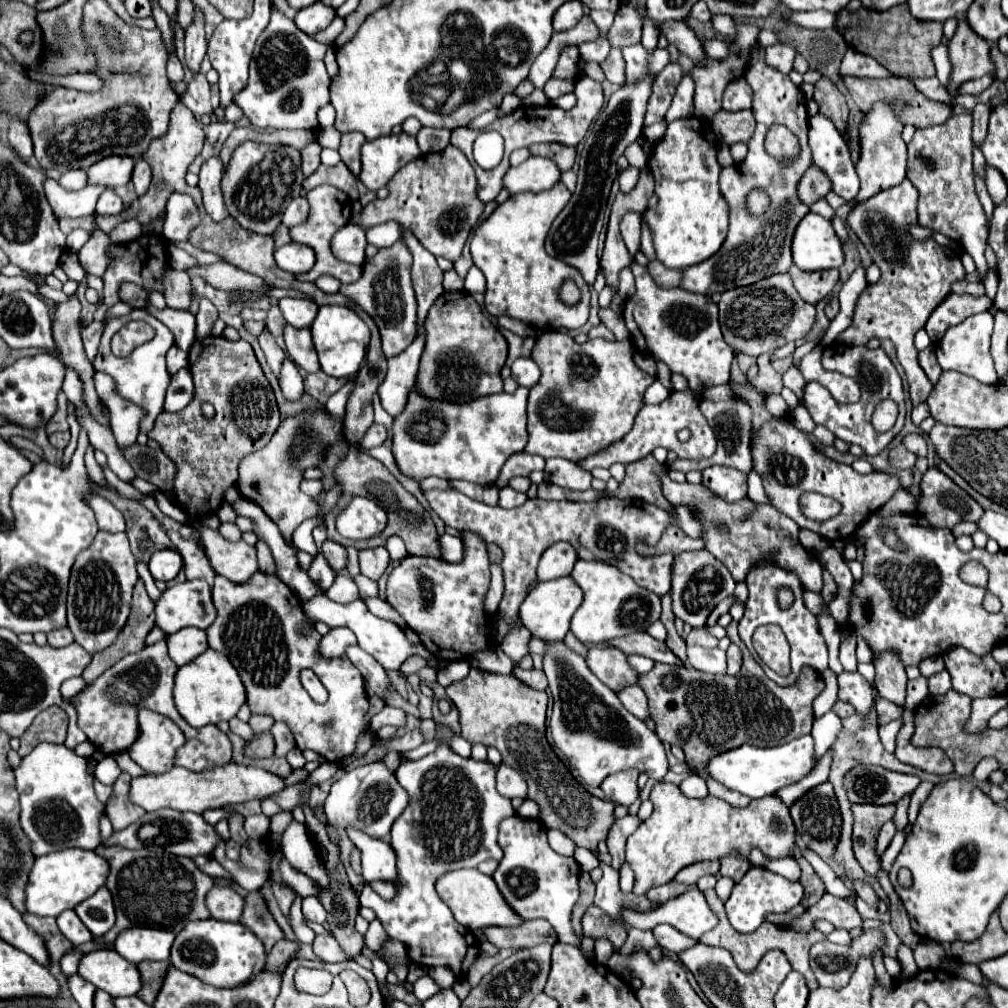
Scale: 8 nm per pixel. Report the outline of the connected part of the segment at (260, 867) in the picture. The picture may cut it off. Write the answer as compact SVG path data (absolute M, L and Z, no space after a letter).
M249 840L241 848L243 866L225 856L225 842L217 844L213 858L235 876L235 880L241 888L245 888L249 892L263 888L265 880L269 878L269 854L267 854L267 848L263 846L263 842Z

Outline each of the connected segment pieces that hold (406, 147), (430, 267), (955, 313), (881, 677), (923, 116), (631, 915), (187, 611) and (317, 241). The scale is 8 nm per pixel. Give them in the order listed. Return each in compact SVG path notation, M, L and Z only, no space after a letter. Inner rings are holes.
M405 132L401 134L387 134L375 140L367 140L361 148L361 164L363 170L359 180L373 192L383 188L393 174L405 166L407 162L421 156L415 136Z
M401 228L401 236L409 252L413 254L413 268L411 268L411 282L413 290L417 294L417 304L419 304L419 320L417 326L425 326L425 316L431 308L431 304L443 294L443 270L437 266L435 256L421 246L421 242L405 228Z
M951 294L951 296L947 296L947 302L939 304L939 308L931 314L931 318L925 324L925 330L927 330L929 338L933 340L933 344L937 344L937 340L945 334L947 328L963 322L965 318L969 318L973 314L989 310L991 304L993 302L987 296L971 298L971 296Z
M883 650L875 658L875 690L881 698L905 708L905 686L907 686L907 676L905 676L905 666L901 664L899 656L893 650Z
M843 76L849 94L853 98L853 102L859 106L861 112L869 112L873 108L875 102L885 102L885 104L893 104L891 110L895 112L897 120L903 124L911 124L915 128L927 128L927 126L935 126L935 124L943 124L949 116L951 116L951 108L947 104L941 102L933 102L929 98L925 98L909 80L905 78L889 78L889 80L875 80L875 78L855 78L855 76Z
M689 888L681 896L663 902L653 912L639 913L627 909L622 911L622 917L625 923L643 930L667 922L685 936L695 936L695 940L713 930L719 922L719 918L709 908L703 892L697 888Z
M205 580L173 584L155 602L155 616L157 616L157 626L165 634L179 632L181 628L187 626L207 630L217 618L209 584Z
M323 184L323 186L317 186L317 188L313 188L313 190L307 192L307 202L309 202L309 206L311 206L311 216L309 216L307 224L295 226L295 228L291 228L289 232L291 232L291 240L301 242L301 244L309 244L309 246L315 250L317 262L315 262L315 266L313 266L309 272L299 274L297 280L301 280L301 282L313 282L313 280L317 280L317 278L323 276L323 274L331 274L331 276L335 276L337 280L341 280L343 284L357 282L363 268L361 268L361 266L355 266L355 264L341 262L341 260L337 260L337 258L333 256L333 252L331 252L331 238L333 238L333 234L335 234L343 224L347 224L347 222L351 220L351 200L349 200L349 196L347 196L343 190L339 190L339 188L333 188L333 186L329 186L329 184Z

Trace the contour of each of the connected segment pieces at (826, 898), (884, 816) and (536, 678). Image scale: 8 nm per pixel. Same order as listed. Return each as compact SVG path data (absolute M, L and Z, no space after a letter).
M823 894L815 906L807 908L807 916L803 916L803 920L799 920L799 924L787 924L787 926L801 930L801 932L809 932L813 928L811 926L813 920L817 920L817 918L829 920L835 928L845 928L847 931L863 926L863 918L857 912L857 908L853 904L849 904L847 900L831 896L831 894Z
M853 804L855 828L853 828L853 850L855 858L863 866L863 870L871 876L879 870L879 860L873 852L875 836L879 828L895 816L895 806L875 806L875 804Z
M515 668L515 672L513 672L521 682L525 682L527 686L531 686L531 688L535 688L535 690L545 690L547 688L547 678L545 678L545 674L543 674L543 670L523 670L523 668Z

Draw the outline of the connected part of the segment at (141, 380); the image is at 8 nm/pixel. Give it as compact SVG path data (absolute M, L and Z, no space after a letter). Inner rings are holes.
M135 308L129 316L125 318L109 318L106 321L105 332L103 332L103 338L101 338L101 346L99 346L99 354L95 358L95 370L101 370L105 374L111 374L117 382L117 388L119 388L119 394L121 396L127 396L127 400L143 406L147 410L147 416L141 420L141 432L149 434L153 424L155 424L155 418L163 412L163 400L165 400L165 392L167 392L167 386L169 386L169 372L167 372L167 366L165 366L165 354L167 350L173 346L173 334L171 330L159 322L157 318L153 318L151 314L147 314L143 308ZM131 318L141 318L145 320L147 324L151 324L155 328L155 338L147 344L141 344L137 346L129 356L125 358L117 358L111 354L110 342L112 337L125 325L127 320Z

